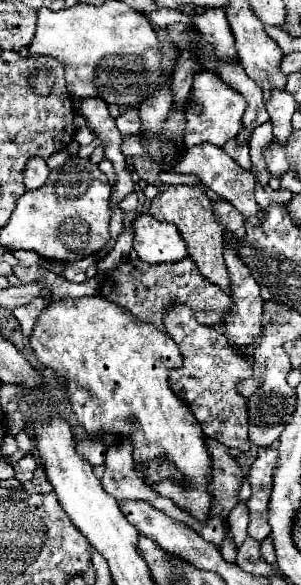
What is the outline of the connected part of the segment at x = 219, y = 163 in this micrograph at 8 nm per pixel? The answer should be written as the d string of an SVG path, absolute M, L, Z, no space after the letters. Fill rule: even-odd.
M203 143L203 145L193 145L191 149L187 149L185 157L181 159L181 163L177 163L173 169L177 169L177 173L191 173L197 175L209 189L213 189L217 195L221 195L225 201L229 201L247 221L253 221L253 225L261 225L257 219L257 201L253 197L253 187L255 187L255 177L251 171L241 169L227 153L221 151L221 147Z

